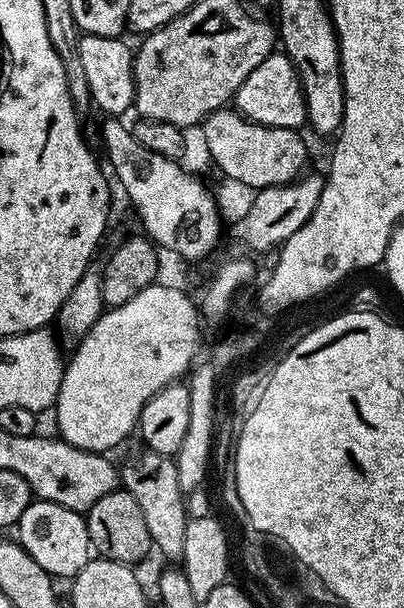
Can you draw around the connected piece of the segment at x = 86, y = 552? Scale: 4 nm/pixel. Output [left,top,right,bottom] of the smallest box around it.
[16,500,92,579]

